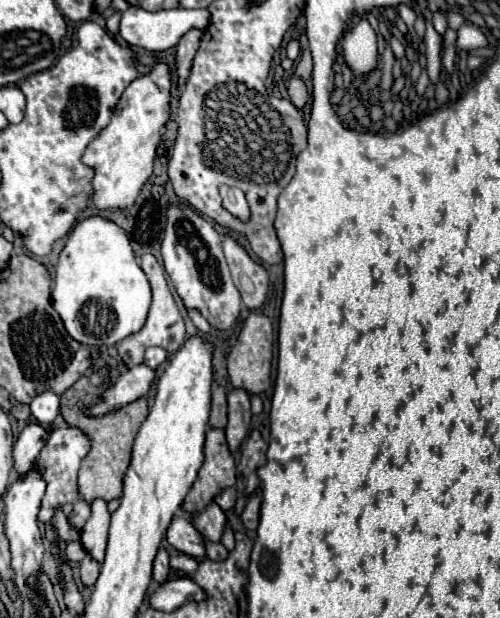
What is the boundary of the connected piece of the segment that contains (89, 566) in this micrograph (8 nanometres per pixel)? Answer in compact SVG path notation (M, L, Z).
M85 556L83 560L81 560L81 582L85 584L85 586L95 586L95 582L97 582L97 576L99 576L99 564L91 558L91 556Z

